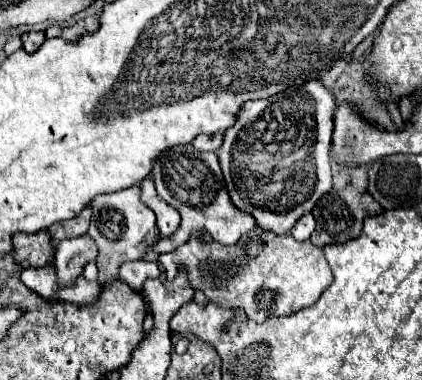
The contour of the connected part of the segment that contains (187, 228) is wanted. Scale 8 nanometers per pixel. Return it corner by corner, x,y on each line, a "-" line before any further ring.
192,143
166,149
152,163
150,177
156,185
158,195
168,205
178,209
178,213
182,215
182,223
172,237
160,239
154,247
147,249
144,256
145,261
158,261
160,255
176,251
178,245
186,243
190,239
190,233
194,233
194,231
206,233
222,245
234,245
244,233
248,233
248,231
252,231
252,227
256,227
256,221
252,221
252,217
248,217
248,213
240,213
232,205
232,201
228,201
228,193
224,189
224,177
220,173
218,157
214,151
196,151
192,147

